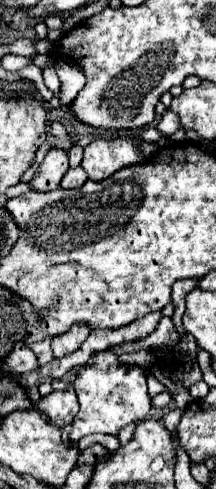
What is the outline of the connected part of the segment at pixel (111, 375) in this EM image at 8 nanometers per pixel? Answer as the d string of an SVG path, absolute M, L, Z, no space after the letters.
M96 352L94 362L88 362L76 372L72 386L80 402L80 410L72 422L72 442L78 442L80 438L94 432L116 436L118 430L126 424L144 420L152 408L146 369L118 362L118 356L114 352Z

